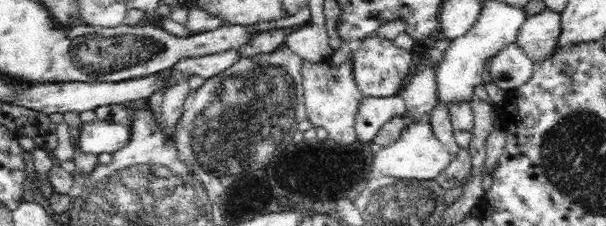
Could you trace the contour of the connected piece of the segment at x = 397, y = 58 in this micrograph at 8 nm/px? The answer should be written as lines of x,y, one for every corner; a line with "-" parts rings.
373,33
352,46
348,54
352,57
353,77
357,89
365,97
393,97
398,95
405,84
405,77
410,74
411,50
397,47
389,38
381,38

